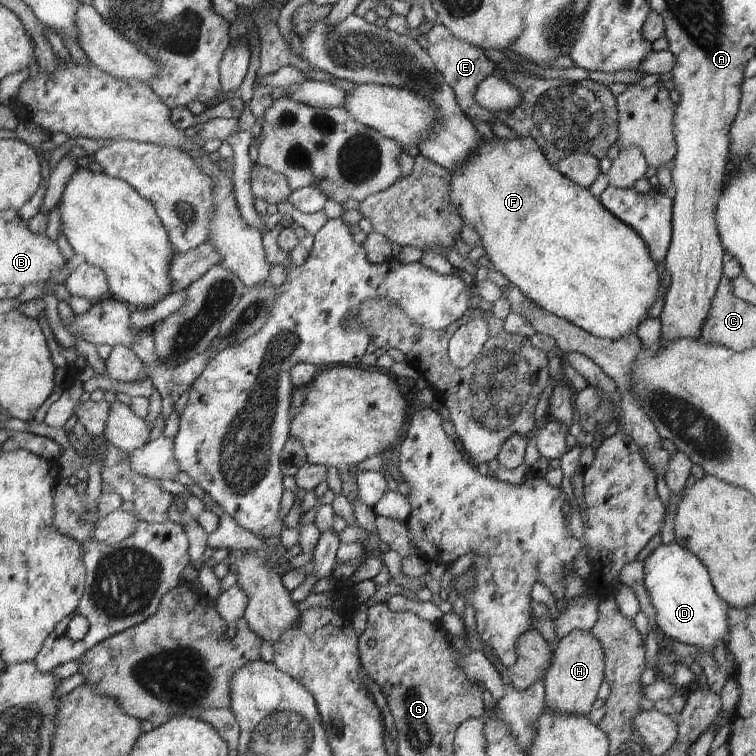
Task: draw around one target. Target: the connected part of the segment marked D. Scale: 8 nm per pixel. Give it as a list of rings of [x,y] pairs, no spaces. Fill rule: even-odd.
[[[662,542],[653,551],[645,552],[643,585],[655,608],[656,626],[671,639],[713,652],[716,643],[725,642],[729,629],[727,610],[729,604],[714,590],[706,567],[681,544]]]

